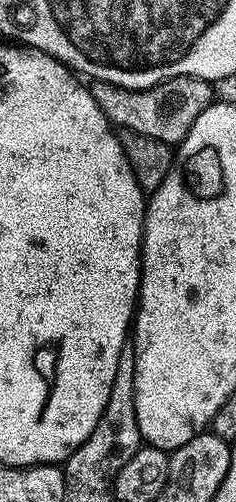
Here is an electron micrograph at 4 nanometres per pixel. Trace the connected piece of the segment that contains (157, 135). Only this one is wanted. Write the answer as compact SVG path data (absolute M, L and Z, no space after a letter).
M179 75L141 91L128 91L125 87L98 79L91 84L90 90L98 109L102 109L109 123L169 145L181 143L186 133L190 133L190 125L198 121L198 113L214 102L213 84L207 79L195 79L189 75Z

